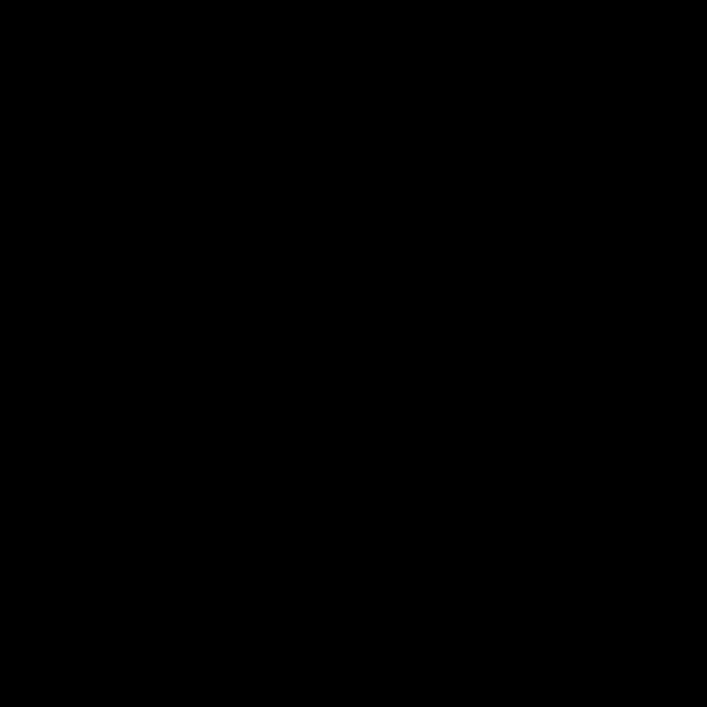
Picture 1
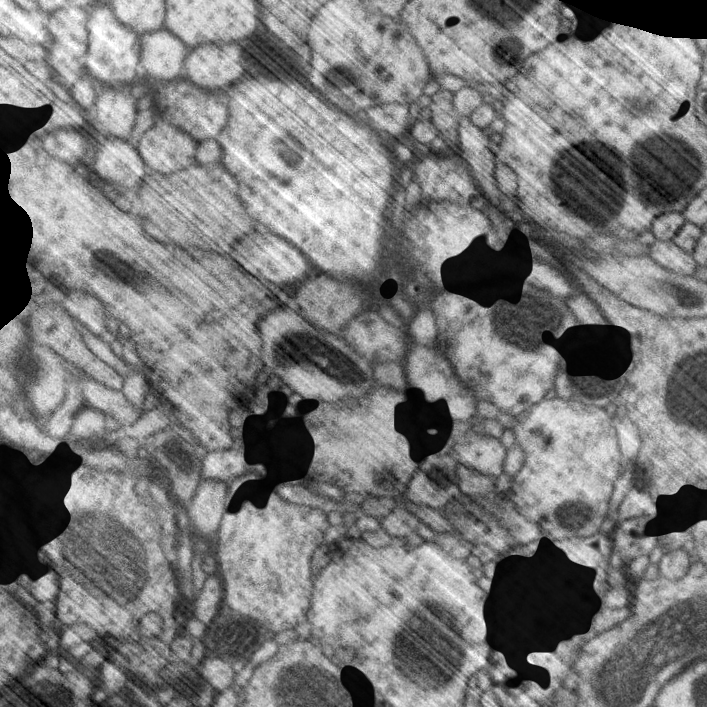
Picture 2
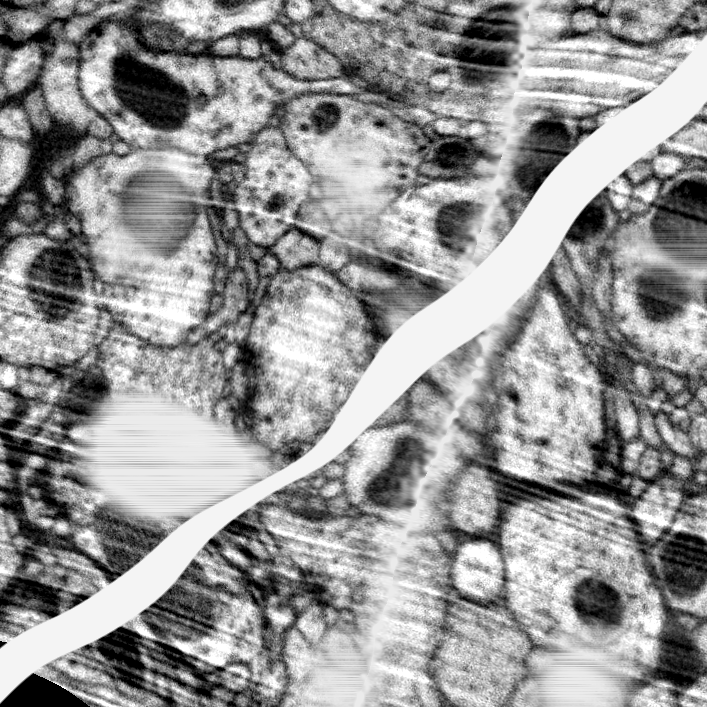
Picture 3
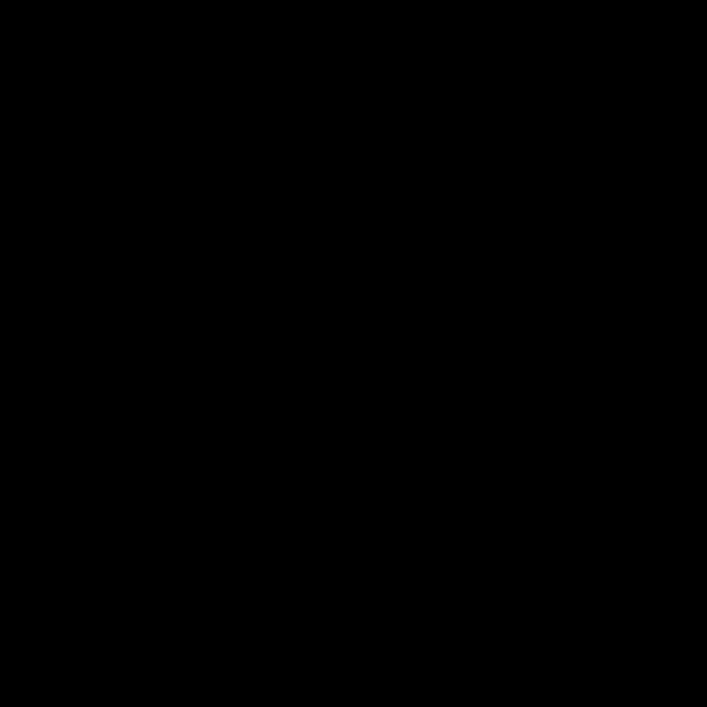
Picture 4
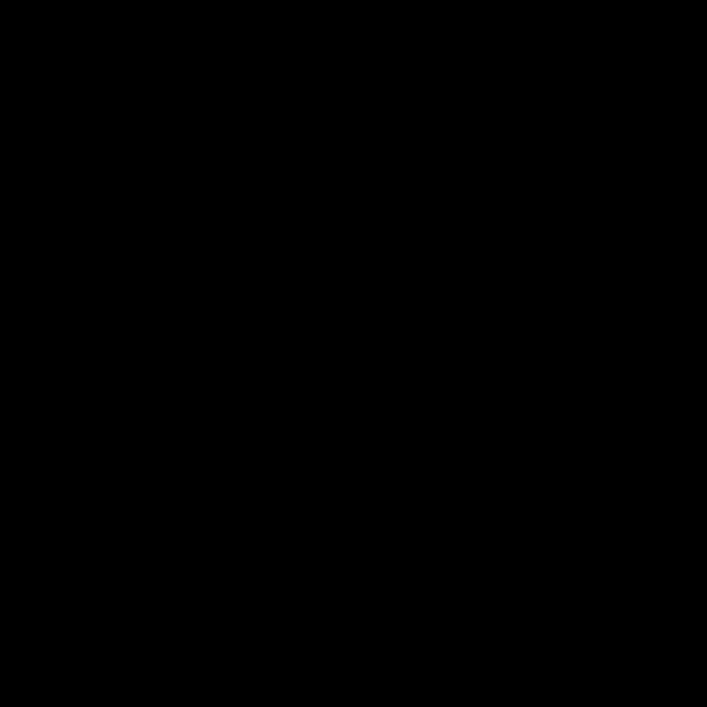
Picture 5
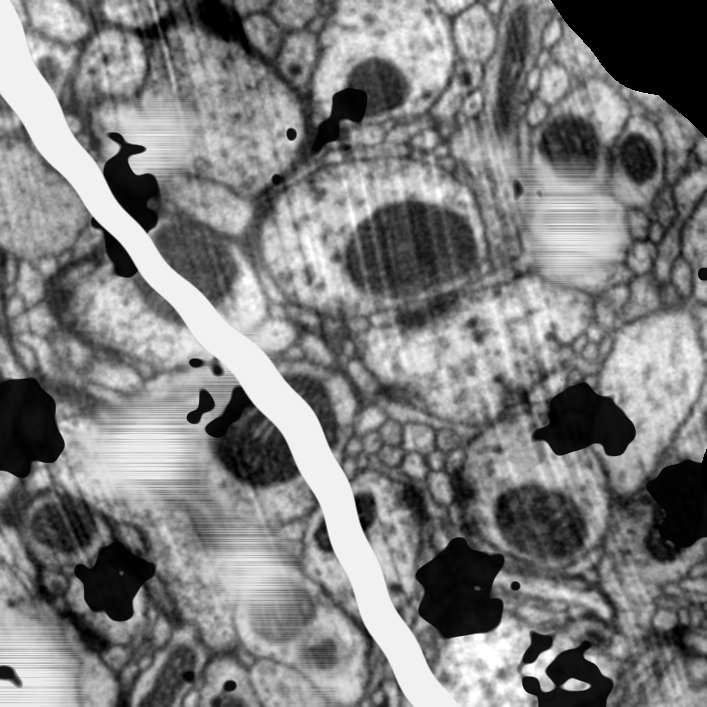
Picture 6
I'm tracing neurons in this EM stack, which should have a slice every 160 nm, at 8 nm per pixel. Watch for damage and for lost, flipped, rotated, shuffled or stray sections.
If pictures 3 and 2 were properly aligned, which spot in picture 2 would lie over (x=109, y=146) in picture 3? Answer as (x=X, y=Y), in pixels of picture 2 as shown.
(x=479, y=698)

